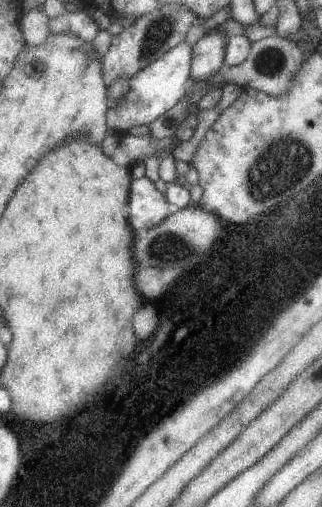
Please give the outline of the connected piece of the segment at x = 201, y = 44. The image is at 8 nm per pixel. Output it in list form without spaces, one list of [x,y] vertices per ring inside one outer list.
[[[214,28],[193,45],[189,81],[193,84],[204,83],[219,72],[223,62],[225,42],[226,38]]]

